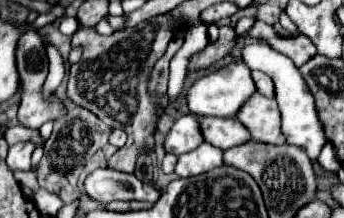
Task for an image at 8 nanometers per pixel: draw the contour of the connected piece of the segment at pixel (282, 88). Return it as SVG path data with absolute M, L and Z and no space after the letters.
M261 43L247 45L243 49L243 59L251 69L259 69L259 71L267 73L273 79L273 83L275 83L275 99L279 103L281 119L283 119L281 127L283 127L283 135L287 137L287 143L305 147L307 155L313 161L317 161L321 149L327 145L327 137L325 137L325 127L323 127L323 123L319 119L319 113L317 113L317 107L315 107L315 99L313 99L305 79L301 77L299 69L283 53L277 53L269 45L261 45Z

